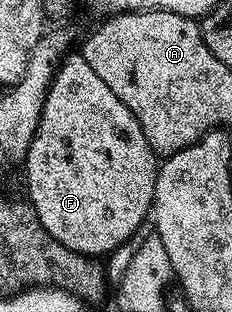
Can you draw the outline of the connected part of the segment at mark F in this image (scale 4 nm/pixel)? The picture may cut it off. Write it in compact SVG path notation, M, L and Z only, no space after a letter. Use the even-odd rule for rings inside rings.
M70 52L57 66L37 130L23 158L24 165L25 189L29 192L27 200L33 206L43 231L63 247L84 257L101 259L116 253L120 245L134 240L132 237L137 228L150 216L158 154L147 143L147 135L143 135L143 127L139 127L135 115L127 111L127 103L123 103L123 99L119 99L119 95L115 95L99 75L95 75L91 63L87 63L80 52Z

